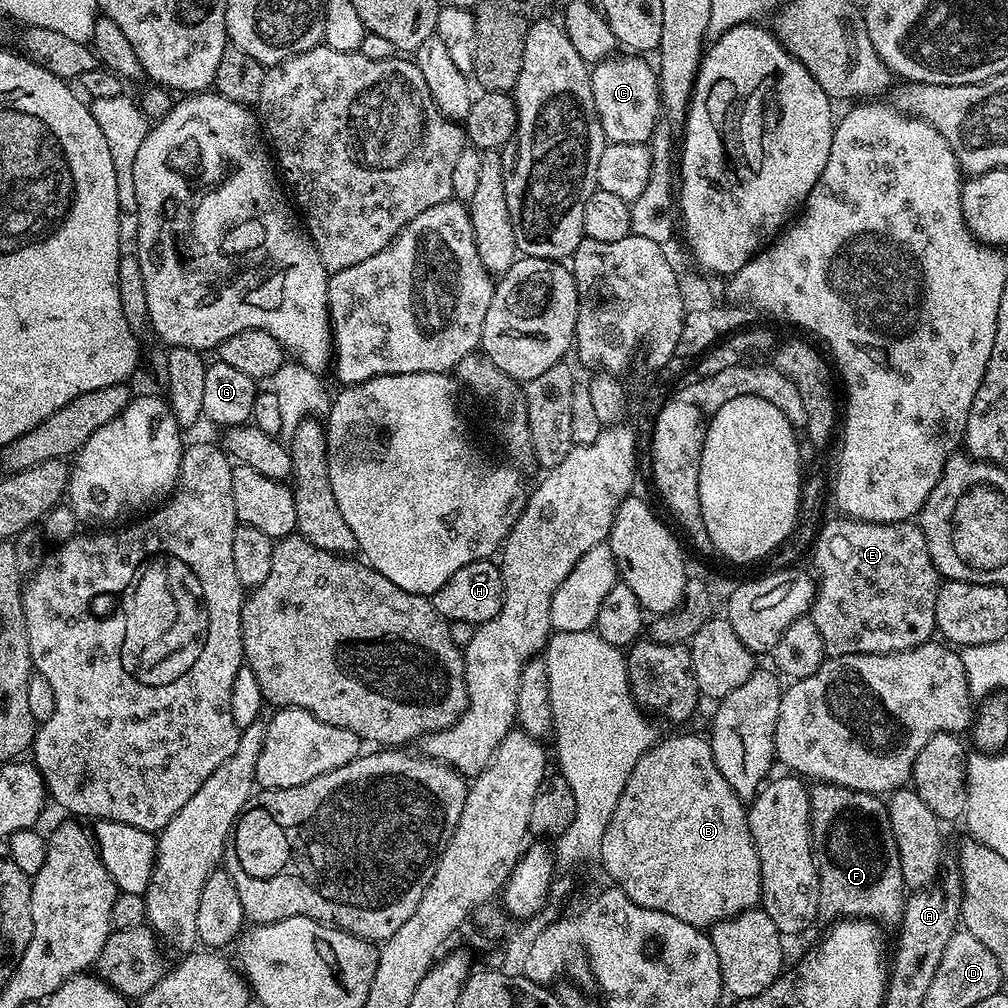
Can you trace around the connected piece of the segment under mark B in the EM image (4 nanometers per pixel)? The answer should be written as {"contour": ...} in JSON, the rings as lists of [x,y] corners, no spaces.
{"contour":[[[672,736],[669,740],[657,739],[656,745],[634,766],[630,778],[626,782],[626,790],[618,798],[618,806],[614,806],[614,818],[610,818],[610,826],[606,826],[606,834],[602,838],[602,846],[598,857],[599,863],[604,863],[604,868],[608,871],[608,876],[615,887],[620,888],[638,906],[649,908],[655,912],[665,912],[671,916],[682,918],[695,928],[707,929],[719,920],[725,920],[731,916],[737,916],[739,912],[747,912],[749,908],[754,908],[760,902],[760,859],[756,853],[756,847],[752,841],[752,835],[748,829],[748,813],[745,801],[740,795],[722,778],[718,766],[712,757],[712,746],[707,739],[700,736]]]}

